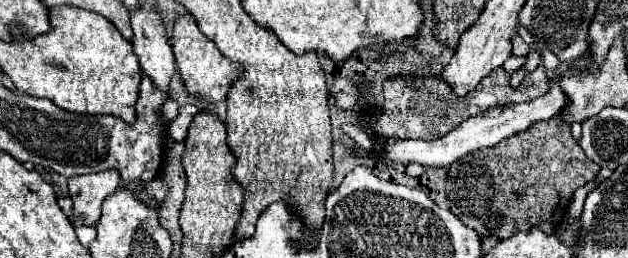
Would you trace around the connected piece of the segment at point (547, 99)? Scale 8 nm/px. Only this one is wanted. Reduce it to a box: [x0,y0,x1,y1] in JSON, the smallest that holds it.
[379,82,569,166]

